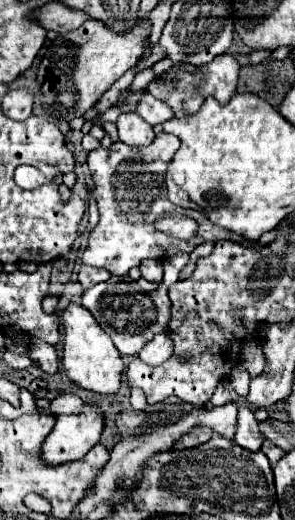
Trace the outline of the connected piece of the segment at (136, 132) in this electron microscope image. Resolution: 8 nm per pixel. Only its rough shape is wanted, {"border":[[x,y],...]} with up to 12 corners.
{"border":[[121,113],[119,139],[127,145],[149,145],[153,127],[137,113]]}

